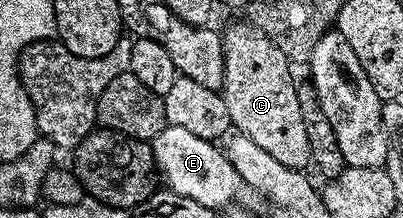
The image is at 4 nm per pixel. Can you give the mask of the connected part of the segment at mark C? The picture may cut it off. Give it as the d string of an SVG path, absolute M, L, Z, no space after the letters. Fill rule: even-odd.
M246 21L233 24L228 31L222 32L222 36L225 81L221 94L229 109L232 128L238 134L249 137L249 141L254 141L259 148L265 149L265 153L281 161L281 165L306 168L311 163L309 133L305 133L305 117L301 117L301 101L297 101L297 79L291 76L291 60L285 57L285 53L281 53L277 45L273 45L273 41L269 41L269 37L265 37L265 33L261 33Z

